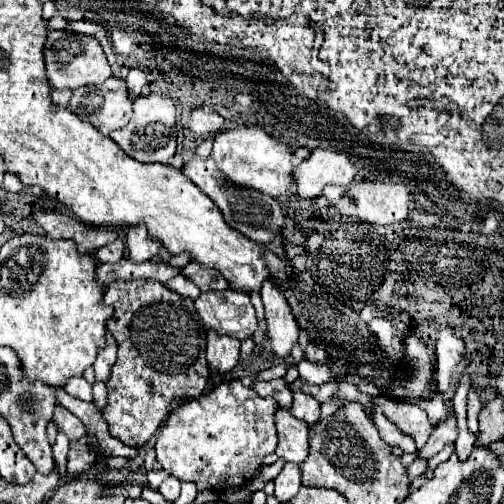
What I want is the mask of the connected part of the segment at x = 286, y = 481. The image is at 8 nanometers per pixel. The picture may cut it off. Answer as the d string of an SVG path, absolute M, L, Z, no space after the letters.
M286 464L282 468L282 472L274 478L274 484L276 484L276 490L274 490L274 496L280 500L280 502L288 502L294 494L298 494L298 488L302 486L300 484L300 468L296 464Z

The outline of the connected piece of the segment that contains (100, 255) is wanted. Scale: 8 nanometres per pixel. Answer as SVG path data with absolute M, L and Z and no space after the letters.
M118 238L116 242L112 242L112 244L102 246L100 250L96 250L94 256L96 256L100 262L118 262L118 260L122 260L122 256L124 256L124 242Z

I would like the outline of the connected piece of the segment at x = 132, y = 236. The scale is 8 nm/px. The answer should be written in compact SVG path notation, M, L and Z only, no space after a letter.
M142 224L130 226L130 230L126 234L126 244L128 244L130 260L134 260L134 262L152 260L156 256L158 248L162 246L156 238L150 238L150 232Z

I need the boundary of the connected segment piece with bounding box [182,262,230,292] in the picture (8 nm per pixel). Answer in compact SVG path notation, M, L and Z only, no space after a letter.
M190 262L188 266L184 266L182 274L186 278L190 278L202 292L230 288L228 282L222 278L222 274L218 270L212 270L212 268L206 268L206 266L198 266L196 262Z

